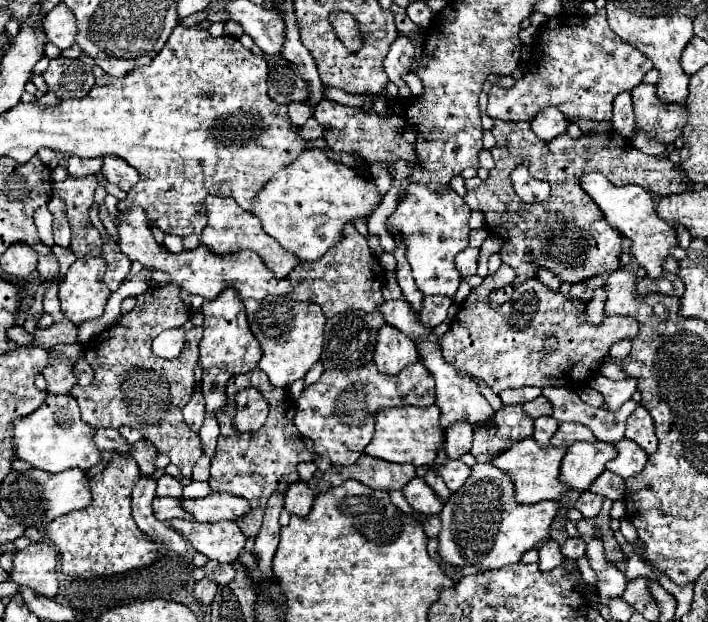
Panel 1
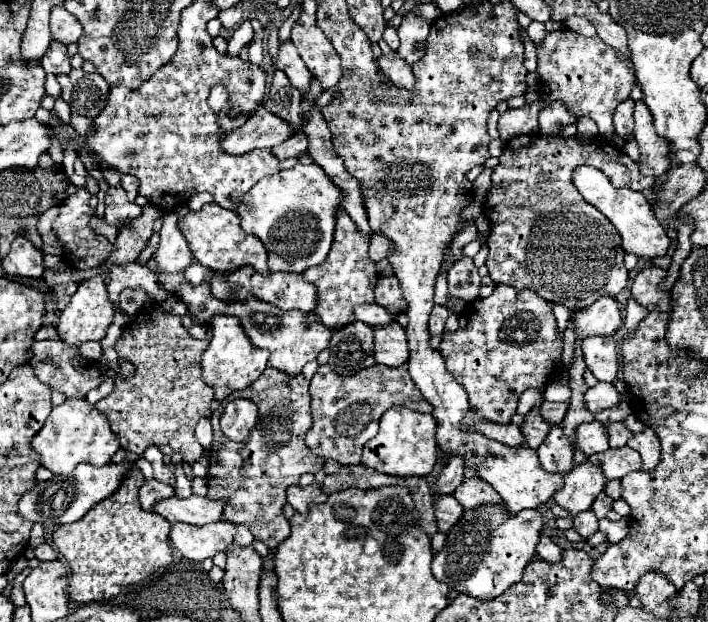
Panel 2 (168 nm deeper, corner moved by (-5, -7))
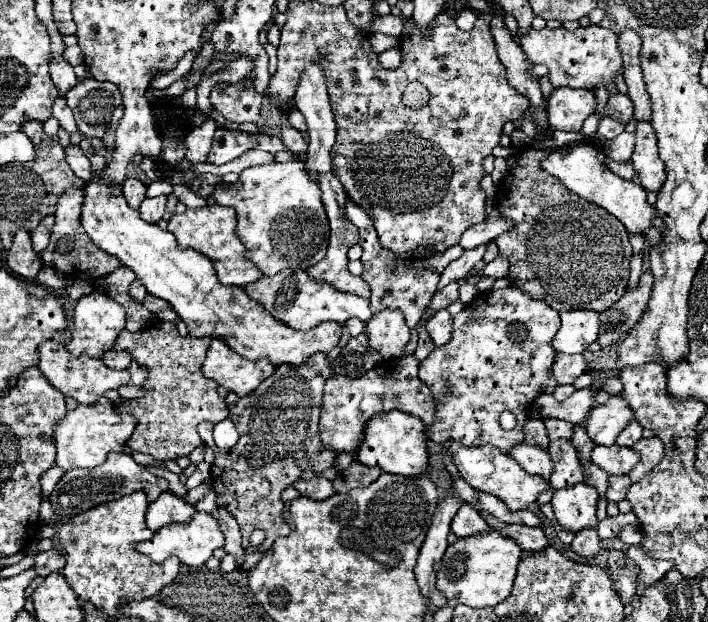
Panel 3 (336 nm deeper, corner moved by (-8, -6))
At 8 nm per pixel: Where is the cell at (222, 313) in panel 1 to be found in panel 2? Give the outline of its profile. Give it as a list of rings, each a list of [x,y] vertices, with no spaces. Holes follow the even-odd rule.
[[[213,315],[213,319],[209,321],[211,331],[213,331],[213,339],[207,347],[207,351],[203,353],[201,359],[201,371],[203,371],[203,379],[209,387],[213,387],[215,391],[215,401],[223,401],[227,395],[231,395],[233,391],[245,389],[249,383],[253,383],[263,369],[267,367],[267,359],[269,353],[263,349],[257,349],[249,337],[245,335],[241,321],[237,317],[229,317],[229,315]]]

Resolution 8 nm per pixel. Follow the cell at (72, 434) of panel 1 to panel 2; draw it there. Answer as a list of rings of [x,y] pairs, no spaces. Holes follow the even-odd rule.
[[[67,399],[53,407],[43,429],[31,439],[31,449],[41,457],[41,465],[53,471],[53,475],[71,475],[79,463],[91,463],[103,467],[111,461],[115,451],[121,449],[117,435],[109,429],[107,419],[85,399]]]

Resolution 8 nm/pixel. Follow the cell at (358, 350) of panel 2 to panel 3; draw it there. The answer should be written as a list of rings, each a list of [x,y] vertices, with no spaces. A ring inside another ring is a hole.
[[[362,332],[360,336],[354,336],[348,340],[348,344],[342,348],[338,358],[334,360],[334,372],[358,378],[372,370],[382,356],[368,346],[368,334]]]

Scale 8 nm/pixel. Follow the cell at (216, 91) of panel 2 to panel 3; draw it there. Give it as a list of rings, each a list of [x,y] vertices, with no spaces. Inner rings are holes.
[[[216,130],[212,148],[208,152],[208,162],[210,164],[226,164],[246,150],[252,150],[256,146],[256,140],[248,132],[236,132],[236,130]]]

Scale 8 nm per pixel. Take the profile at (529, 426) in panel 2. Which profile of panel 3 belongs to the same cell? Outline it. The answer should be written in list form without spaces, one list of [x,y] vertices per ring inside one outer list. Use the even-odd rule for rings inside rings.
[[[548,420],[544,424],[546,424],[546,430],[548,430],[550,440],[558,440],[558,438],[570,440],[570,436],[574,432],[574,424],[568,424],[564,420]]]

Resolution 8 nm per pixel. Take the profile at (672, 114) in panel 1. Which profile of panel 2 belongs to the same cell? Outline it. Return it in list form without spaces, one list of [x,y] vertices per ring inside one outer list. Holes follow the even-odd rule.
[[[643,99],[635,103],[635,133],[633,135],[641,151],[641,161],[639,161],[641,173],[653,175],[653,177],[663,175],[669,169],[671,145],[661,135],[657,135],[653,125],[653,115],[645,107]]]

